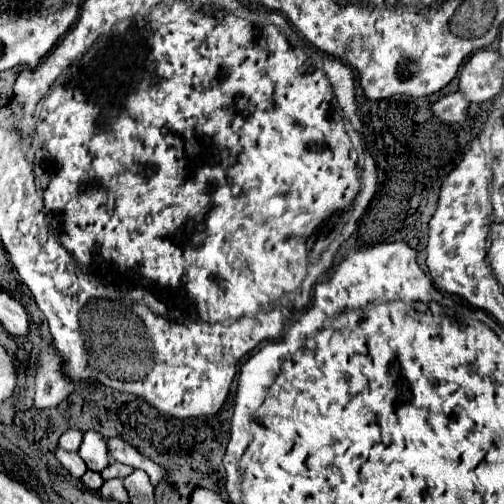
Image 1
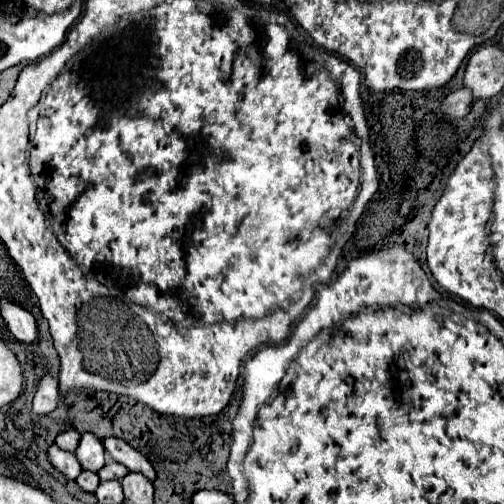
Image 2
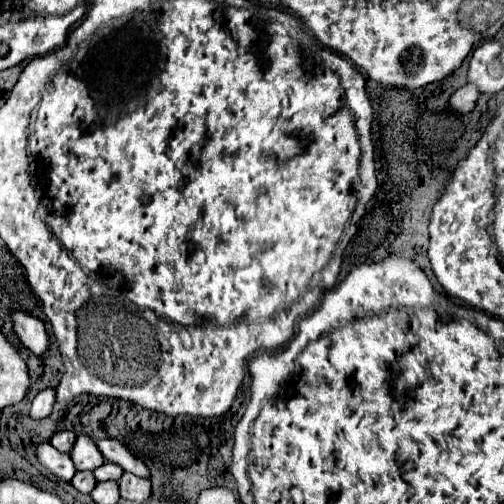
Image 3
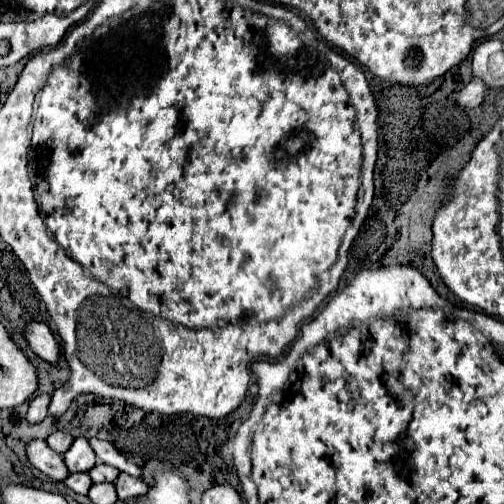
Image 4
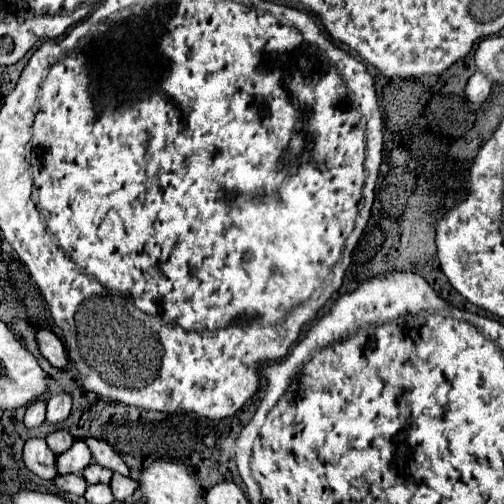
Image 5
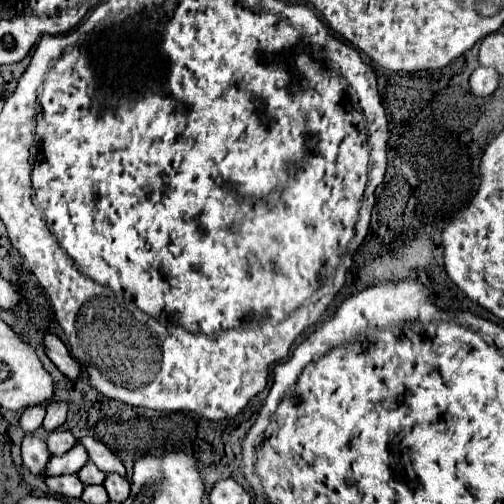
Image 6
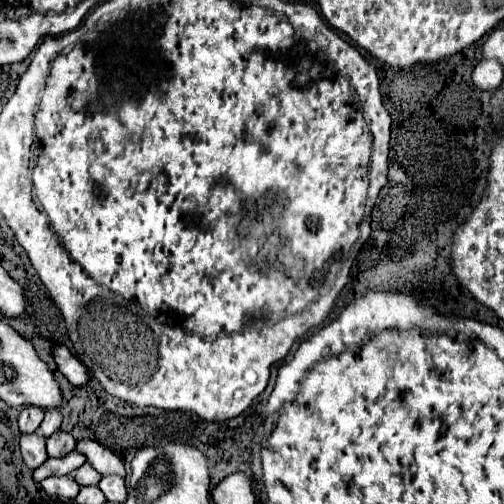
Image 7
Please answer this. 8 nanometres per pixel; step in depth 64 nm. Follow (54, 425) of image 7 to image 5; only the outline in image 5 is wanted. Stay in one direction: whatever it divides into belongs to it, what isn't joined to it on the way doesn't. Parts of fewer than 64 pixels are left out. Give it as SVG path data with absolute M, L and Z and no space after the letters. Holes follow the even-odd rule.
M58 394L48 400L48 412L46 412L46 424L60 424L68 418L72 406L70 394Z

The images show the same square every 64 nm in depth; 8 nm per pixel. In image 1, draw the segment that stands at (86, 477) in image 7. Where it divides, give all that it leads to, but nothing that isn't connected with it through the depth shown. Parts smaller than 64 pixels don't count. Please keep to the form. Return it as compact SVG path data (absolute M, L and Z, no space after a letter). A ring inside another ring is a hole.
M112 462L112 464L108 464L102 472L100 472L100 476L104 478L104 480L110 480L110 478L126 478L128 474L132 474L134 472L134 468L128 468L128 466L124 466L124 464L120 464L120 462Z

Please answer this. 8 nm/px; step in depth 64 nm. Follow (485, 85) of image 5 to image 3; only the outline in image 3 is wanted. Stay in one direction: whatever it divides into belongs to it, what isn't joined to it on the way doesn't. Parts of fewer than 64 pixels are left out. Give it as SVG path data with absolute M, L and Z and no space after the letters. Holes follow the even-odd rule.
M466 84L466 86L462 86L460 90L456 90L456 92L450 96L450 106L452 106L456 112L466 114L466 112L474 110L478 98L480 98L480 90L478 90L478 86L474 86L474 84Z

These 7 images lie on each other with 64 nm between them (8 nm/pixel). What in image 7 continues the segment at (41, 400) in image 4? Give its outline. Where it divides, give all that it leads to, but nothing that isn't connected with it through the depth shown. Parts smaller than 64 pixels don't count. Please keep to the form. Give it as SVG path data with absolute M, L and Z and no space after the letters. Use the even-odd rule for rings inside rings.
M26 406L18 416L18 428L22 434L30 434L30 432L38 430L42 420L44 420L44 410L40 410L36 406Z

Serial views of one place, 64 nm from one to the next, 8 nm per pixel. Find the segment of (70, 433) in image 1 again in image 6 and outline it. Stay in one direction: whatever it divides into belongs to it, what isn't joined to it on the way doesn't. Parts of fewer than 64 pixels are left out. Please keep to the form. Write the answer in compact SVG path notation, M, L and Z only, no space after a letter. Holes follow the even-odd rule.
M56 430L56 432L48 434L46 444L48 444L48 450L52 456L62 456L74 448L76 438L68 430Z

